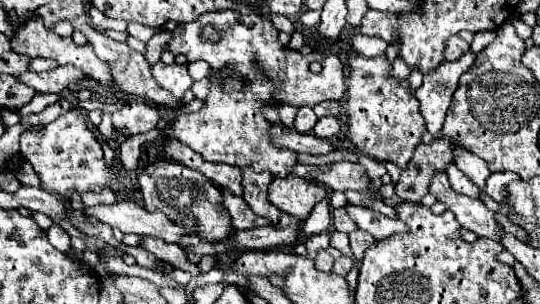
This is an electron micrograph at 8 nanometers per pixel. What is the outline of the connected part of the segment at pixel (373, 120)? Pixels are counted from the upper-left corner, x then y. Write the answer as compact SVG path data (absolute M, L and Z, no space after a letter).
M357 52L349 56L349 134L361 152L381 162L395 162L399 168L405 168L415 148L421 144L427 128L423 116L419 114L417 98L409 92L409 82L389 78L389 70L391 64L385 56L365 58Z

